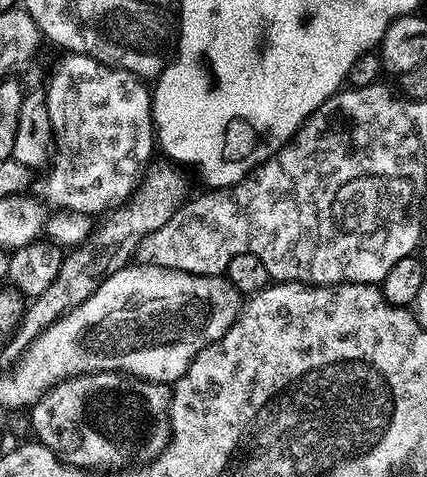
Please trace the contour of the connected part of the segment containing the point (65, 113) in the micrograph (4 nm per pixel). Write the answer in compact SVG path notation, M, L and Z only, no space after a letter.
M66 54L63 57L58 69L50 76L50 84L45 85L46 109L48 114L54 112L58 128L62 128L62 124L70 124L70 120L78 120L78 124L82 124L82 132L74 136L74 140L82 140L82 144L74 144L74 148L90 152L86 160L90 160L90 168L98 172L98 208L102 209L102 204L113 204L118 208L126 204L138 188L139 181L151 163L150 155L156 152L151 89L142 77L133 76L128 70L103 60L77 54Z

